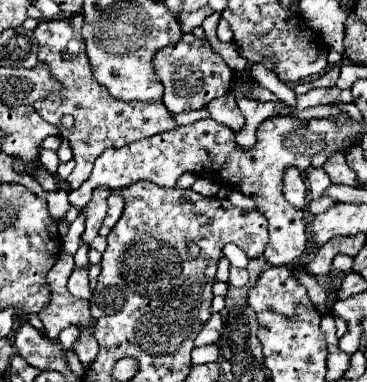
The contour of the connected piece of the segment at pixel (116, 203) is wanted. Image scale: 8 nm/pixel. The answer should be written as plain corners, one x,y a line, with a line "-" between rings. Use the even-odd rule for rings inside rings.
114,192
114,194
108,198
108,216
106,216
104,224
106,224
108,228
112,228
112,226
118,222
118,218
122,216
122,210
124,210
124,198
122,198
118,192

